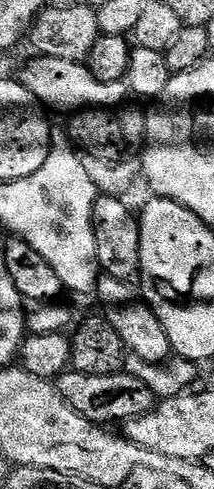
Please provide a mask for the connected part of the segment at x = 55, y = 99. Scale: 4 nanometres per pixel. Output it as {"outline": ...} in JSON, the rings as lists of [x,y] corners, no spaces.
{"outline":[[[34,55],[34,58],[22,69],[20,80],[24,88],[38,101],[38,104],[50,109],[110,109],[114,105],[121,106],[128,97],[128,85],[125,80],[105,82],[92,75],[89,64],[72,59],[56,59]]]}

